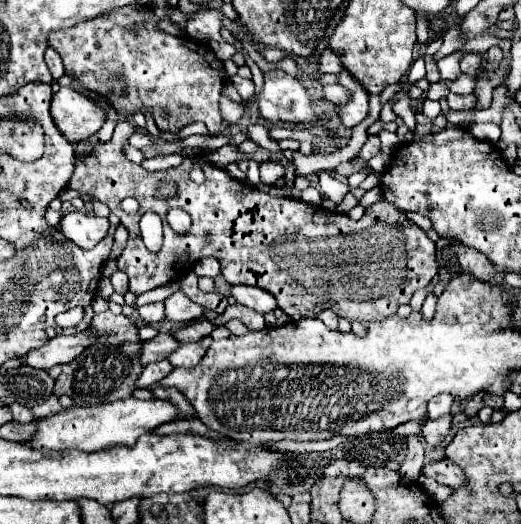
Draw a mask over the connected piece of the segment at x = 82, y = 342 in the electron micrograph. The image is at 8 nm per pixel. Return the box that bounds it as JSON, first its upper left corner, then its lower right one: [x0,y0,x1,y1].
[24,330,98,370]

